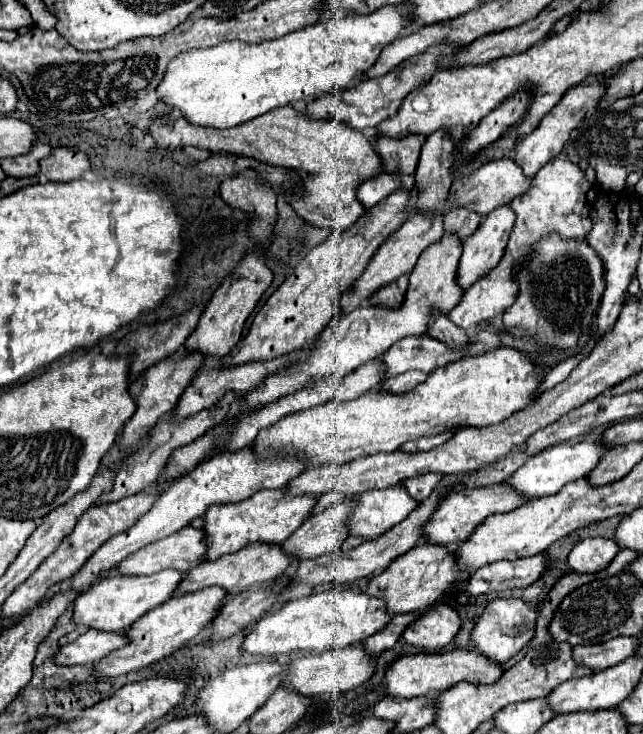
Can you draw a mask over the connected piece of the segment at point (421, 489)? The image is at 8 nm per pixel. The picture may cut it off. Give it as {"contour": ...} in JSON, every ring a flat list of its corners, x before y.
{"contour":[[436,472,426,474,426,476,416,476,414,480,404,480,404,488,408,490,408,494,410,494,414,500,422,502,422,500,426,500,426,496,430,496,432,488,434,488,442,478,444,478,444,476,438,476]]}

